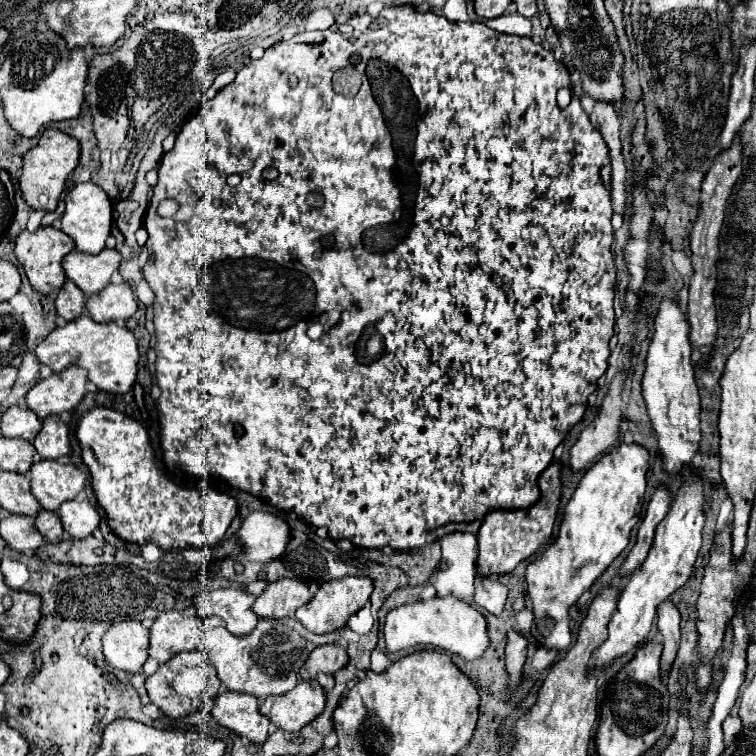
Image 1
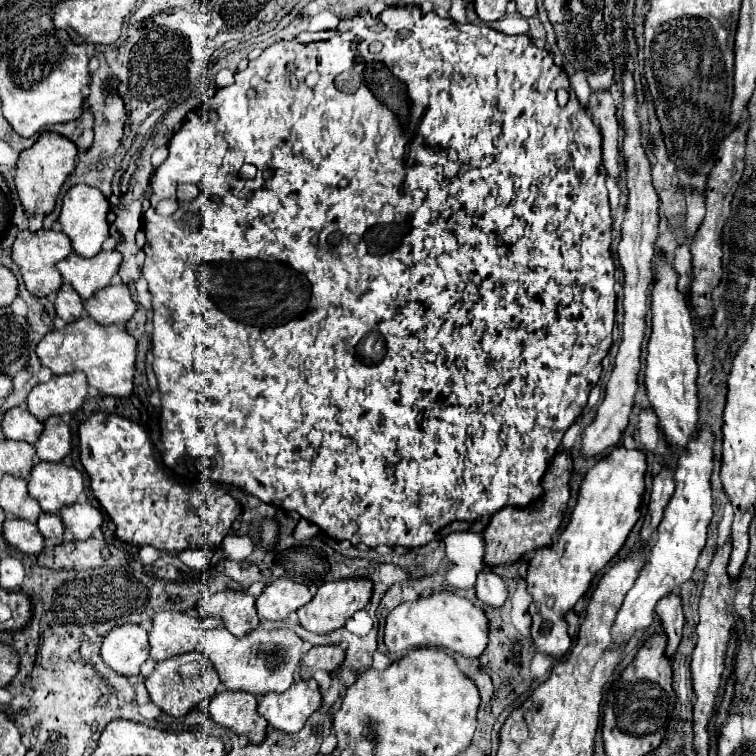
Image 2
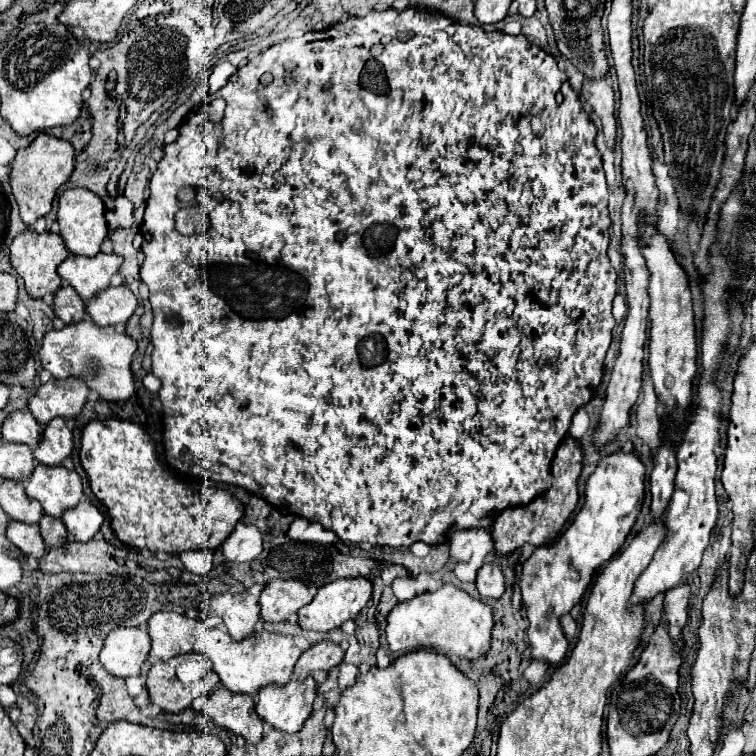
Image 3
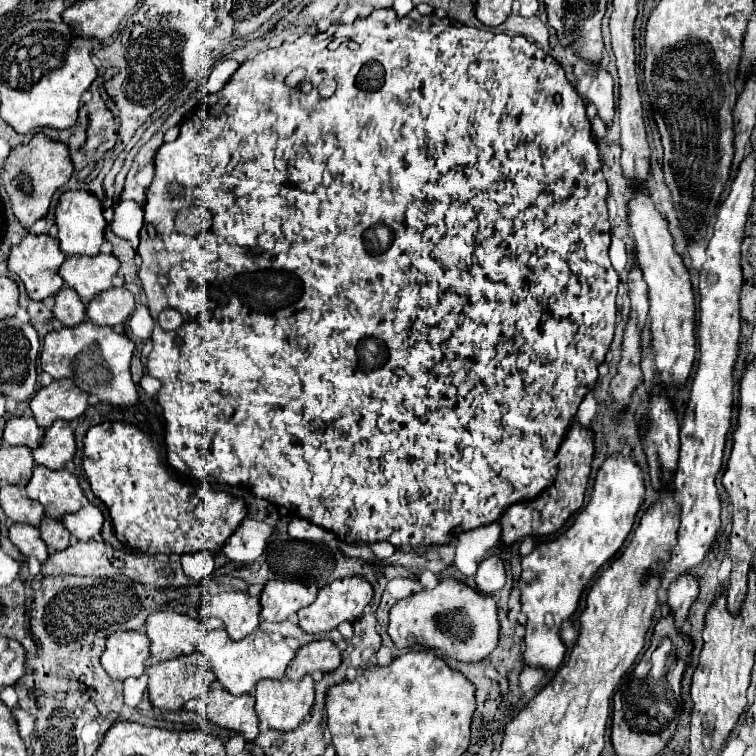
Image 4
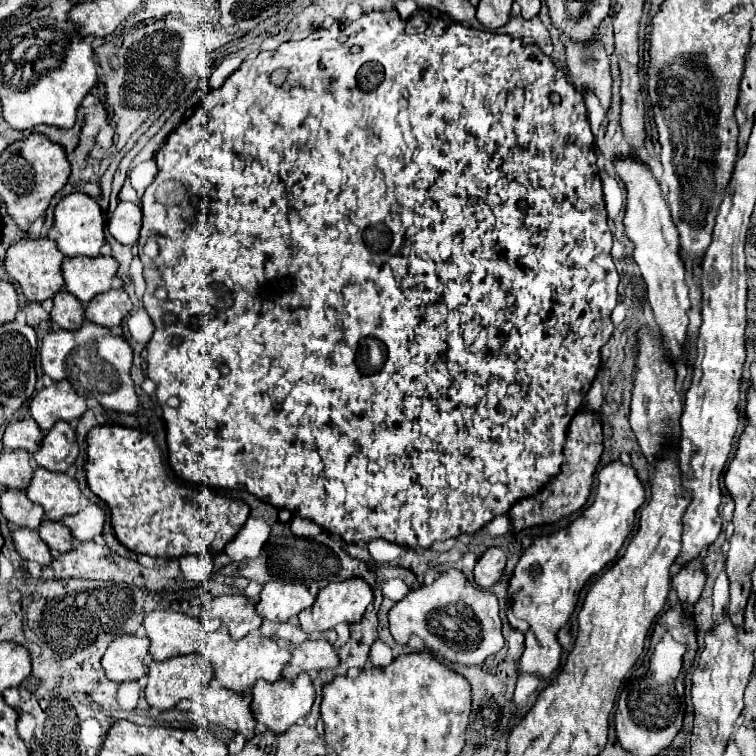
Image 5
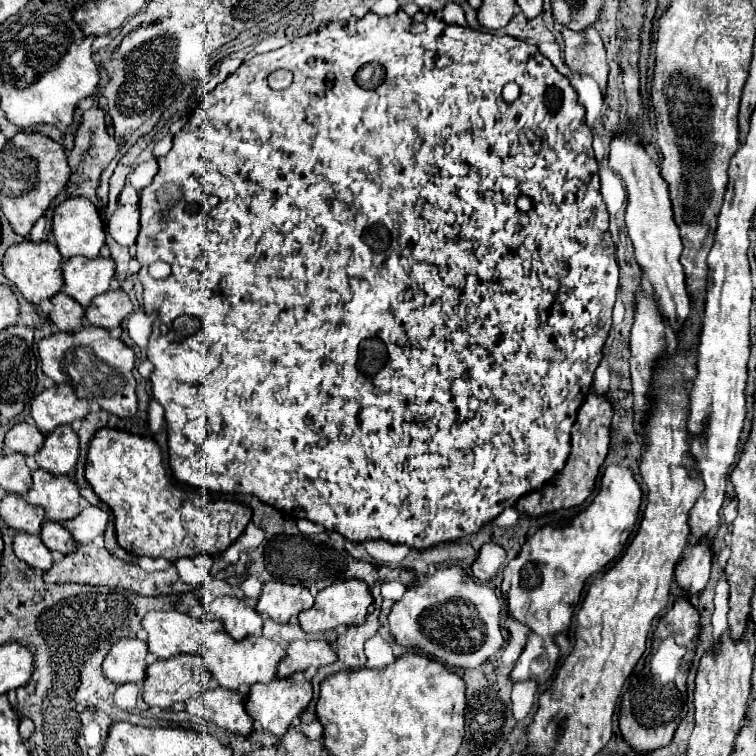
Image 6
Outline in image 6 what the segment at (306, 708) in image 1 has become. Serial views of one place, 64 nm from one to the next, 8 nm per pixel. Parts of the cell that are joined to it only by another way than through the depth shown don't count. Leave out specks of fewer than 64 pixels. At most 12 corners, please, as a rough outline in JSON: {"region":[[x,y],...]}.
{"region":[[304,674],[250,686],[246,712],[282,736],[312,700]]}

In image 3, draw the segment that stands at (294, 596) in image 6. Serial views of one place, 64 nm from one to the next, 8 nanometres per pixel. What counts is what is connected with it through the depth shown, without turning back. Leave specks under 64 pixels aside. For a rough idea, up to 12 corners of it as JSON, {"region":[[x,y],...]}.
{"region":[[272,580],[262,620],[282,622],[312,600],[300,580]]}

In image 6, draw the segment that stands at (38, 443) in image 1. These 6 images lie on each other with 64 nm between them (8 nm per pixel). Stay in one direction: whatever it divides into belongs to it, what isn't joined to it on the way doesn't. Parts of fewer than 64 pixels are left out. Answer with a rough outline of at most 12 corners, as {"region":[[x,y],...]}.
{"region":[[58,426],[34,456],[52,476],[74,470],[78,434]]}

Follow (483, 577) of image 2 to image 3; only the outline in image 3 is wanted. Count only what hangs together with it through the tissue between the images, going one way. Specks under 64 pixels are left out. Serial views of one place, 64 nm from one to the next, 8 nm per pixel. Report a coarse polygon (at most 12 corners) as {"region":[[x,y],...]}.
{"region":[[496,562],[478,570],[476,586],[484,600],[504,594],[504,574]]}

